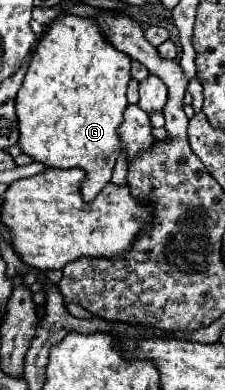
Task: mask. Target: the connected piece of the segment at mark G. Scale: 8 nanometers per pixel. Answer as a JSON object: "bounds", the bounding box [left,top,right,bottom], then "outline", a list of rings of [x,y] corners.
{"bounds":[16,16,130,202],"outline":[[[60,16],[50,24],[48,34],[38,42],[36,54],[30,62],[30,68],[24,76],[22,88],[16,96],[16,114],[18,114],[18,146],[22,154],[30,156],[36,162],[42,162],[48,168],[80,168],[86,172],[82,182],[82,198],[84,202],[92,202],[96,194],[110,182],[116,156],[120,152],[118,128],[124,122],[126,88],[130,82],[130,58],[116,52],[116,48],[108,46],[104,36],[100,34],[100,26],[92,18],[80,16]]]}

